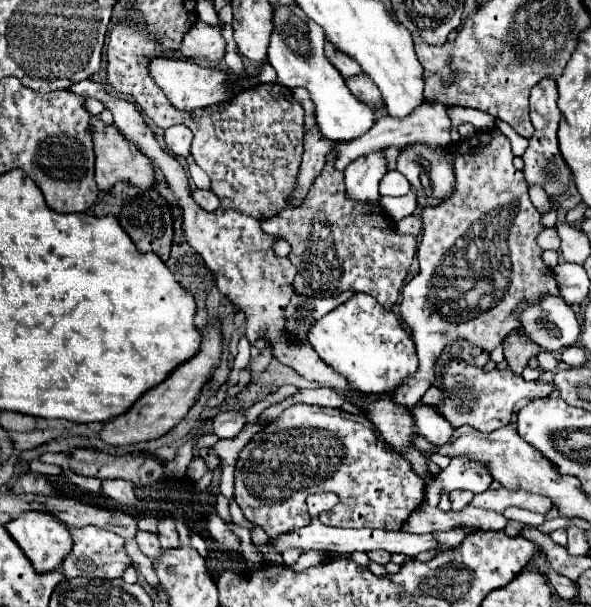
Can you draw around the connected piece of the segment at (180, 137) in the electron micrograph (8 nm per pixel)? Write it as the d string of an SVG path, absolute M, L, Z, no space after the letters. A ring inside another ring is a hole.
M171 126L165 130L165 142L171 154L187 158L191 154L191 140L193 134L187 126Z

